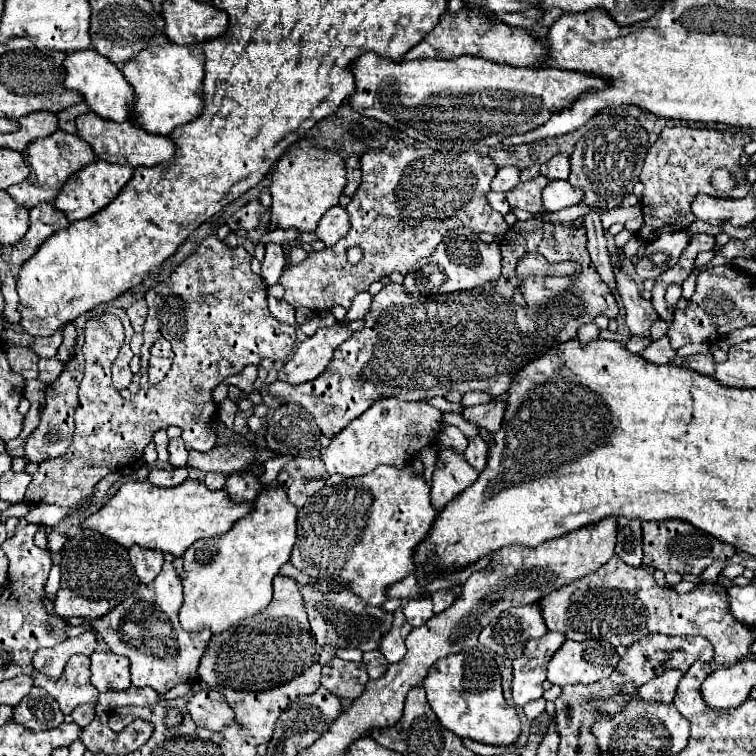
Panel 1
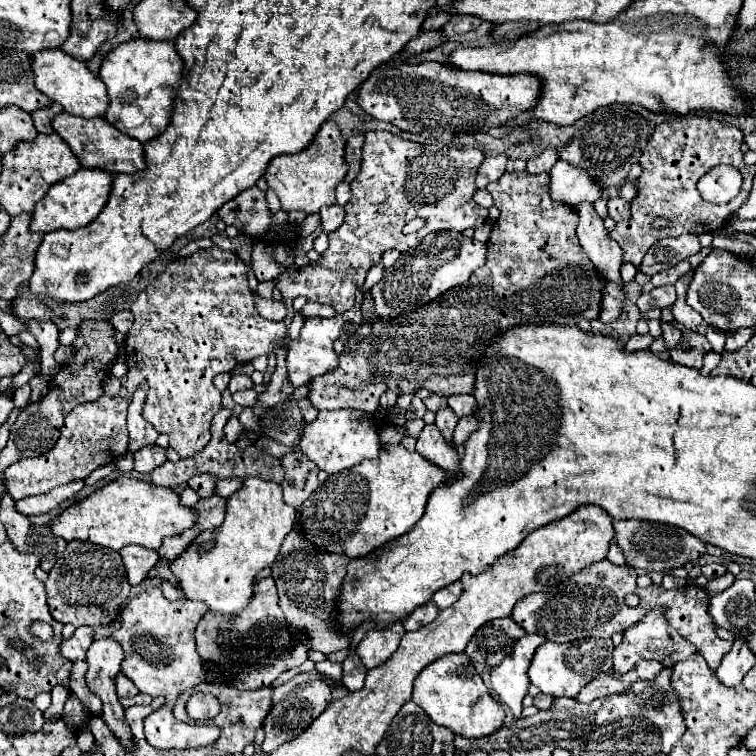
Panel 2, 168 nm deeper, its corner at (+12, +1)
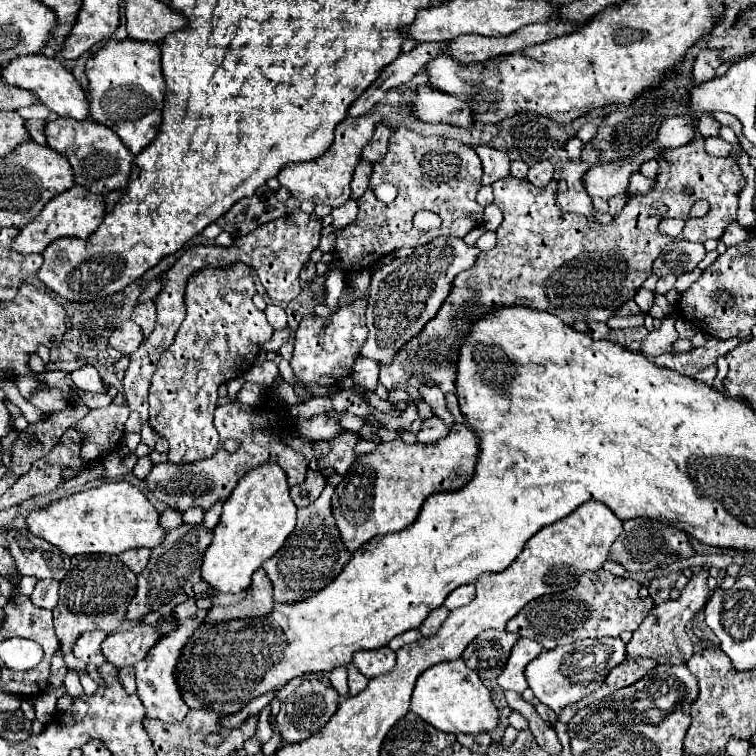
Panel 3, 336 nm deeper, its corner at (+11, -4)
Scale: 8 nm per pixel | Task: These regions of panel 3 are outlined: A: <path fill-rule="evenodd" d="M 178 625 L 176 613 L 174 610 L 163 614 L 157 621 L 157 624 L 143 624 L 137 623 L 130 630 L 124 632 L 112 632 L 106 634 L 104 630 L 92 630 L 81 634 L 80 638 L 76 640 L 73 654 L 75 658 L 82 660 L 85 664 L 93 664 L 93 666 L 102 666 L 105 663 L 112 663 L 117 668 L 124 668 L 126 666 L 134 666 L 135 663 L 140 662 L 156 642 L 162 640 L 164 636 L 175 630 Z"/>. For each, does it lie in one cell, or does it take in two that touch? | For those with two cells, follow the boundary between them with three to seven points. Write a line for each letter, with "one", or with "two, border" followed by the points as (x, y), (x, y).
A: two, border (107, 634), (101, 644), (101, 651), (106, 662)

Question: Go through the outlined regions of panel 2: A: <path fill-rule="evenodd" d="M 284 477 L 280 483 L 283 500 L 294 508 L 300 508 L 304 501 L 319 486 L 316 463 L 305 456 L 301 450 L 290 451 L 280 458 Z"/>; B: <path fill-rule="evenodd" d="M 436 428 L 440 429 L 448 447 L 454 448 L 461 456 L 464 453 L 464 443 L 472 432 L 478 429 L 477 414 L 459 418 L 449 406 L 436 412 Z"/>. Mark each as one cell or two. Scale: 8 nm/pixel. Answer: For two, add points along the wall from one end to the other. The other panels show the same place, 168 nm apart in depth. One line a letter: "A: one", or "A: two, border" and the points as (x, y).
A: one
B: two, border (459, 418), (452, 433), (454, 447)

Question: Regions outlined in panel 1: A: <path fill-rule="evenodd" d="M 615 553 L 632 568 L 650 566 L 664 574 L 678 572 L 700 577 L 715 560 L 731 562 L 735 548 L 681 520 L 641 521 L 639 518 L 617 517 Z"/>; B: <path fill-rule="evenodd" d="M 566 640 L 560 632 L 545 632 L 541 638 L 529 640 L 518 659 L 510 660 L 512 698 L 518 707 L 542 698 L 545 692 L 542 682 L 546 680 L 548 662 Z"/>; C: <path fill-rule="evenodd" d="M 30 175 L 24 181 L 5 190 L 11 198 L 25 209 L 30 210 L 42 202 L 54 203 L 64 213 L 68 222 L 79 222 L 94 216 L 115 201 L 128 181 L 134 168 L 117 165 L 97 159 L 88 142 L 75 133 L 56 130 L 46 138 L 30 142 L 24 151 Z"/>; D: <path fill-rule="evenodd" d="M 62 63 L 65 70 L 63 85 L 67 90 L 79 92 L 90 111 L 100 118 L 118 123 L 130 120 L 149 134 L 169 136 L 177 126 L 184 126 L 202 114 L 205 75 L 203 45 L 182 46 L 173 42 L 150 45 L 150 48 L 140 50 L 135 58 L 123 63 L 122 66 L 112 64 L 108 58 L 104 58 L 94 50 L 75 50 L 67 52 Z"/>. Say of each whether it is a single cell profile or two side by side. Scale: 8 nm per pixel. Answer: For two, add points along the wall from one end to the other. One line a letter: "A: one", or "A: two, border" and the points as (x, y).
A: two, border (642, 521), (641, 549), (643, 566)
B: one
C: two, border (97, 159), (76, 171), (61, 186), (53, 202)
D: two, border (120, 66), (121, 74), (133, 89), (133, 107), (130, 119)

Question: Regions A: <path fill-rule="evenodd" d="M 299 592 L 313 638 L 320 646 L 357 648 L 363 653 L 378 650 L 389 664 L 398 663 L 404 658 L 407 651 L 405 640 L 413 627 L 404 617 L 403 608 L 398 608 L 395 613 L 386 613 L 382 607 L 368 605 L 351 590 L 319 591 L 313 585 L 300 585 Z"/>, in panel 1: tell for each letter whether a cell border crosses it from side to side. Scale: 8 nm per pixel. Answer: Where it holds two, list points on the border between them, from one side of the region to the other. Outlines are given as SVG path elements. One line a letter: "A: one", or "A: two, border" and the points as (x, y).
A: two, border (394, 613), (390, 629), (381, 638), (377, 649)

